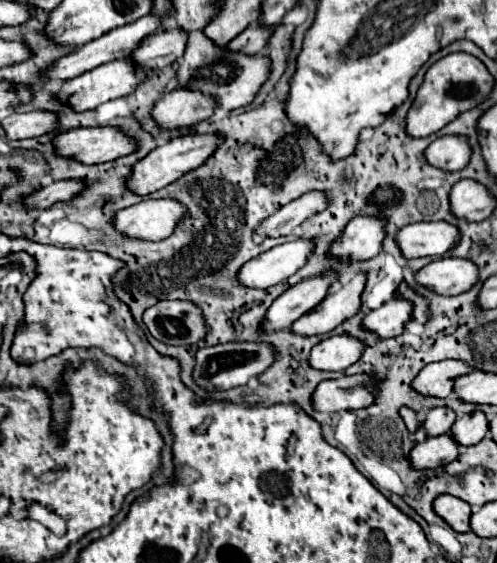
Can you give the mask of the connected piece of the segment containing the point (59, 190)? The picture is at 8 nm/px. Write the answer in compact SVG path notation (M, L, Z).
M54 181L48 187L42 187L32 195L24 197L22 203L26 205L26 209L48 209L58 201L68 201L70 197L78 195L82 189L84 185L78 181Z

